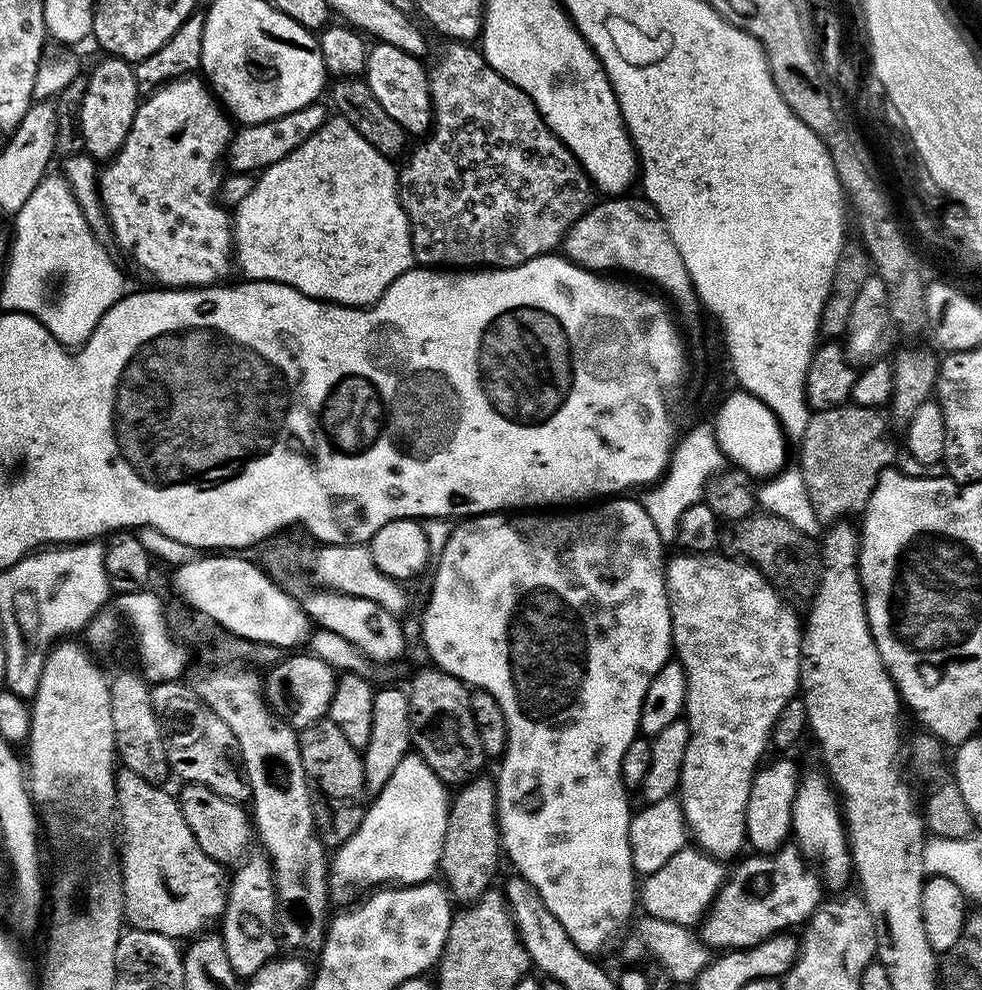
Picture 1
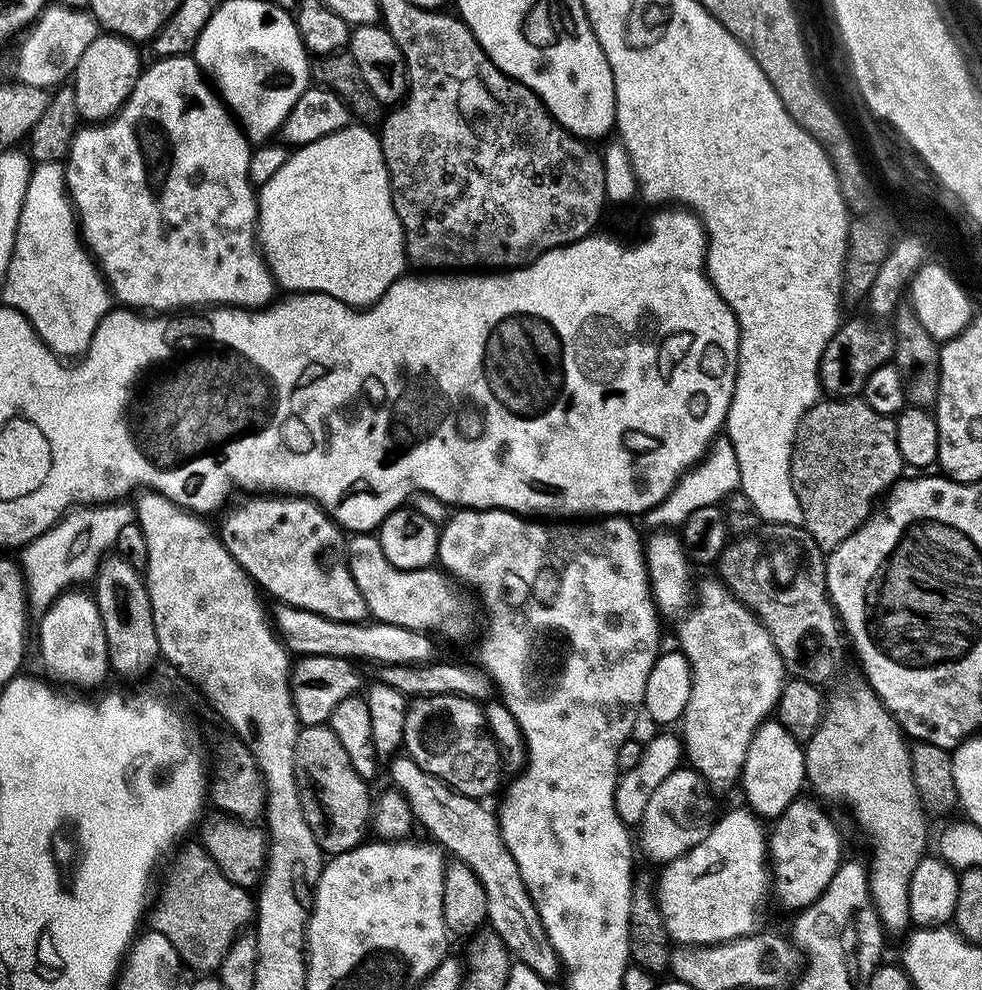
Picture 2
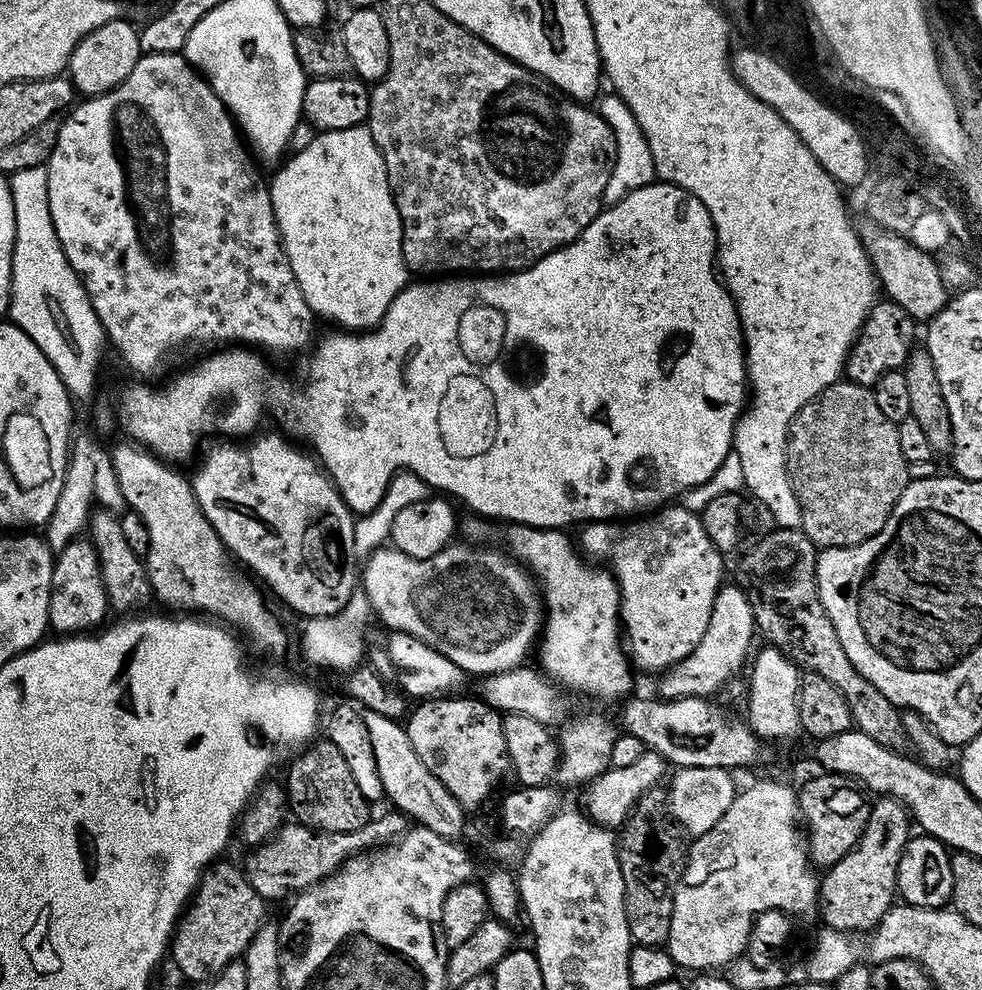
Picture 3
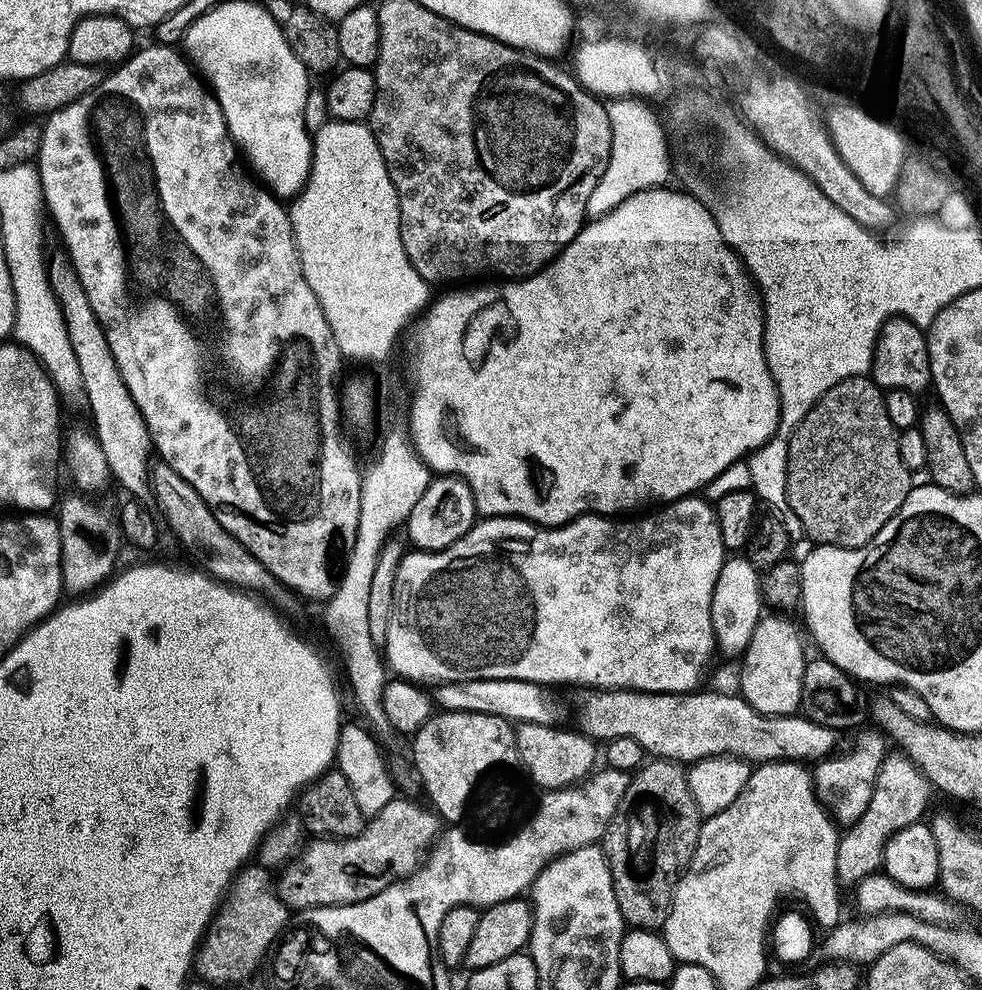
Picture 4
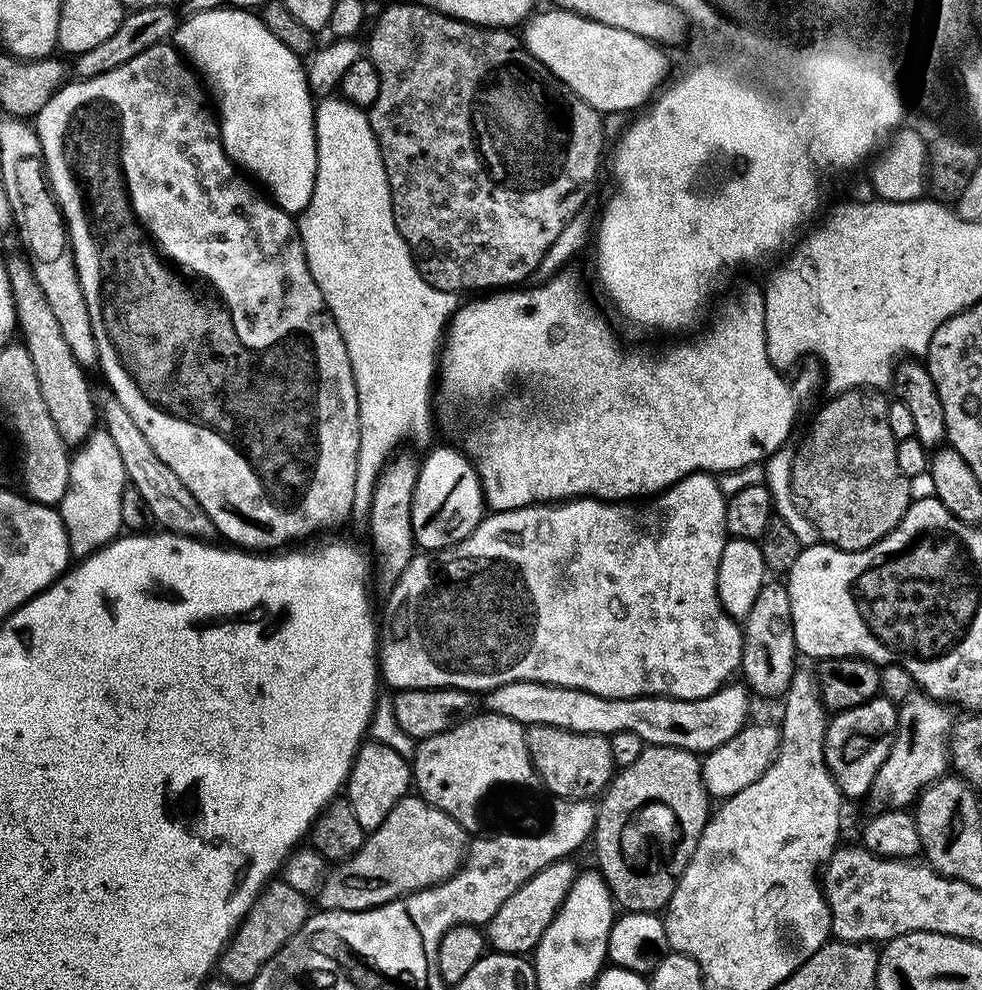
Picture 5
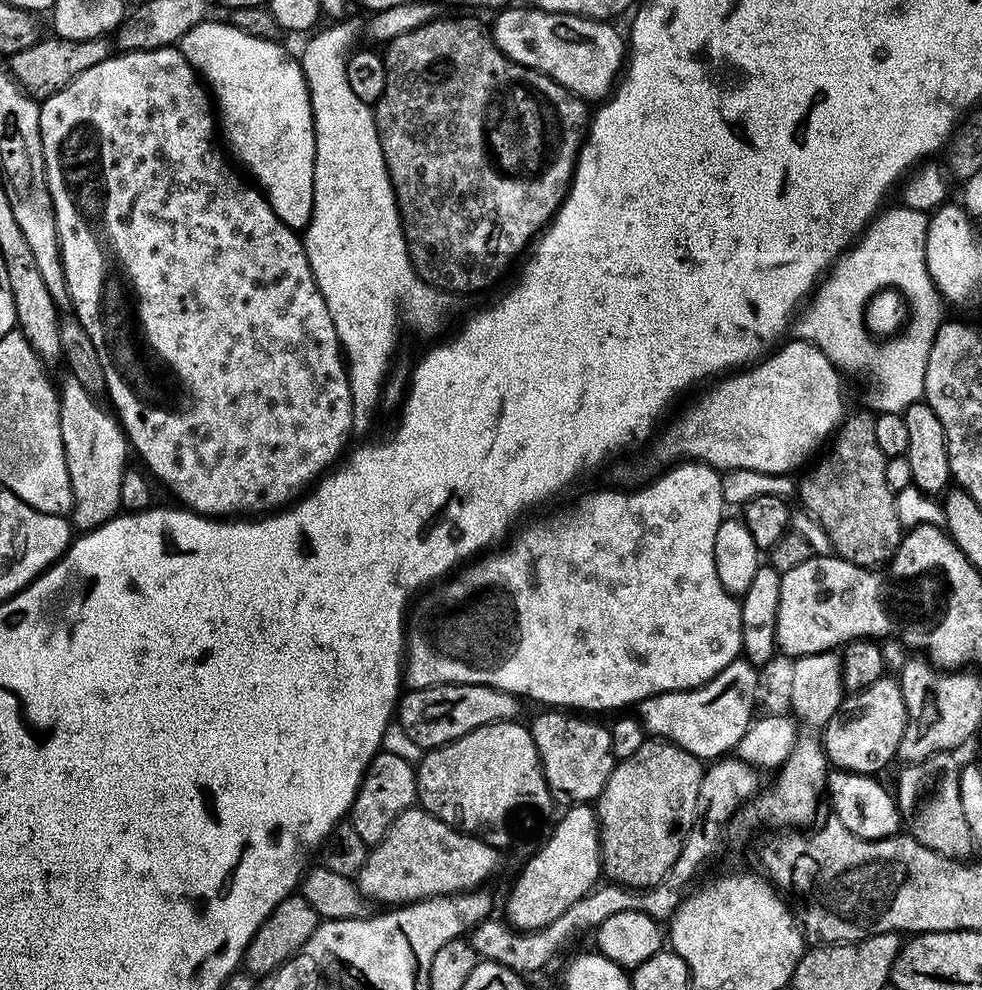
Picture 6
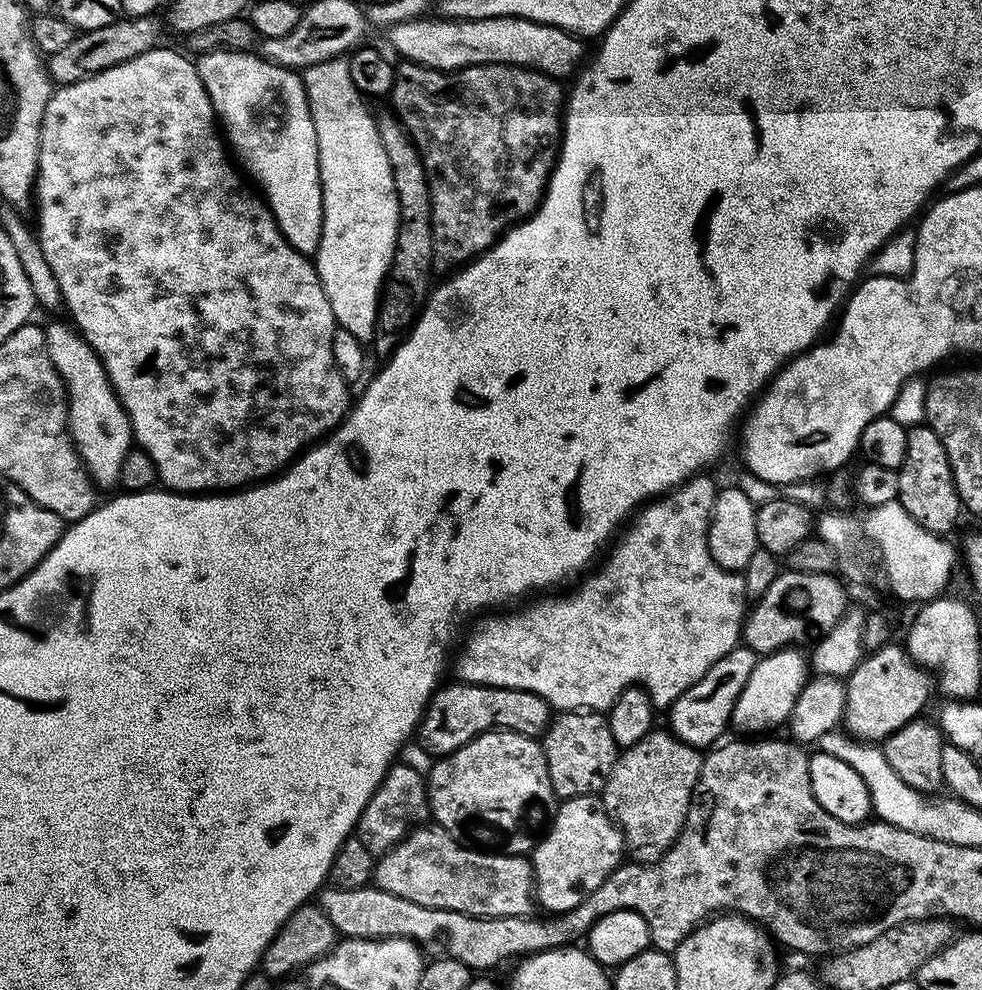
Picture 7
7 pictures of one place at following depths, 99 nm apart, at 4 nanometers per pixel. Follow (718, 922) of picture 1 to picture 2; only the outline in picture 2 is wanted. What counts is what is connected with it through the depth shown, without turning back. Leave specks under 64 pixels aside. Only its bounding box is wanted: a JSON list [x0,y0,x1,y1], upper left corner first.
[768,798,844,910]

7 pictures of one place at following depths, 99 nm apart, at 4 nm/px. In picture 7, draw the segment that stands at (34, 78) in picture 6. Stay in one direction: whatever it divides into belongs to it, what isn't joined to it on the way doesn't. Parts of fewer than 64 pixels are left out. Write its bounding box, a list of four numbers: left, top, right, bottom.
[47,15,162,86]

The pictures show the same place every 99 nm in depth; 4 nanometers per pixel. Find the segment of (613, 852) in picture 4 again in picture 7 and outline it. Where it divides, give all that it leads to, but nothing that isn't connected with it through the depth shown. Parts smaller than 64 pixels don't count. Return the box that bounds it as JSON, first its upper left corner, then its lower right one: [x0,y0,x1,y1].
[602,730,702,864]

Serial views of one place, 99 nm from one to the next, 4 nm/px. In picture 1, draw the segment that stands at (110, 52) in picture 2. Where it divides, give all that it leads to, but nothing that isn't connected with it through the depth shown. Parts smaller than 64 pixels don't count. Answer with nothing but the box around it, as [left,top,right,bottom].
[78,55,142,162]

